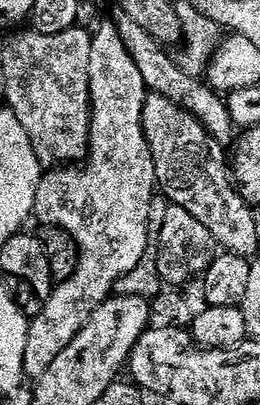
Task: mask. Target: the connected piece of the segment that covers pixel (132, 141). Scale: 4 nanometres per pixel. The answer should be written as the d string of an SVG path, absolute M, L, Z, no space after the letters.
M110 21L101 22L92 35L88 80L92 98L88 157L82 165L65 165L45 170L36 190L35 218L40 218L39 222L45 227L60 227L70 233L70 237L74 237L78 262L74 277L53 290L42 313L28 324L24 373L32 381L41 379L46 369L54 365L58 353L62 353L62 349L66 349L66 345L78 337L92 314L115 292L116 282L130 273L130 269L134 269L134 265L138 265L138 261L142 261L142 257L150 251L148 222L152 219L152 191L154 195L157 185L154 161L144 132L146 88L142 73L138 73L138 65L134 65L134 57L130 57L118 29Z

